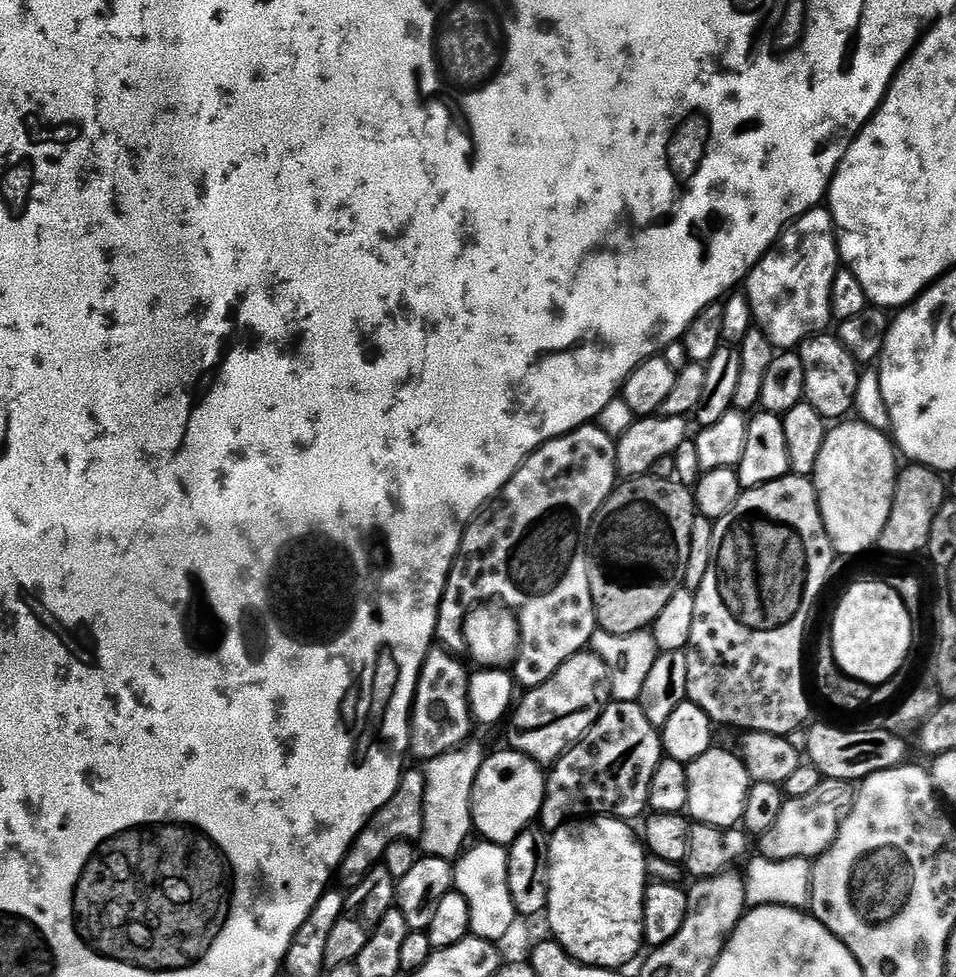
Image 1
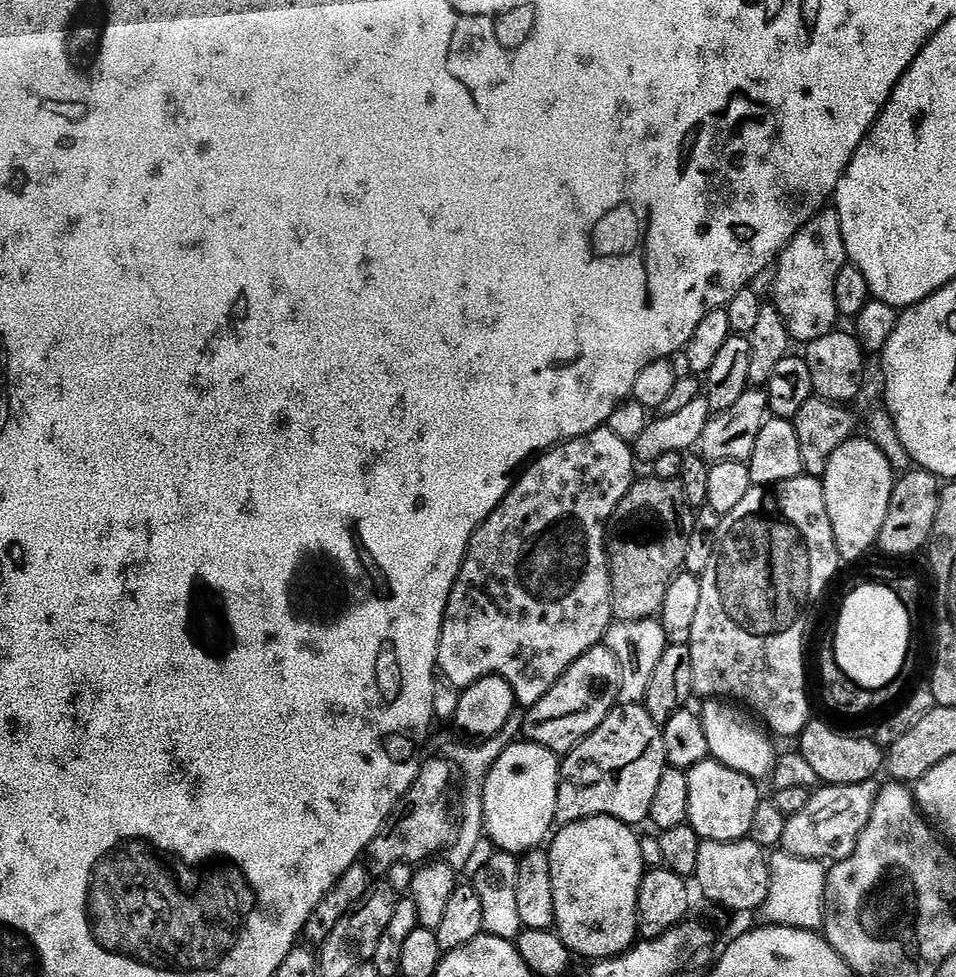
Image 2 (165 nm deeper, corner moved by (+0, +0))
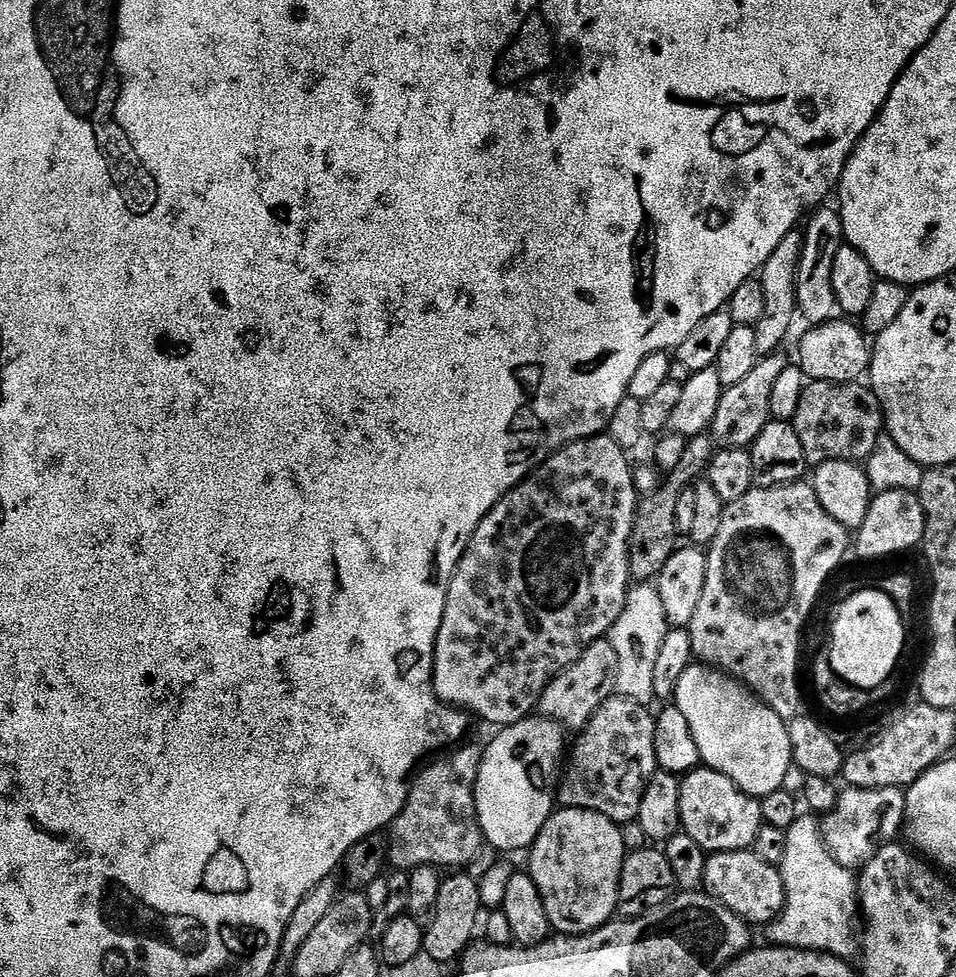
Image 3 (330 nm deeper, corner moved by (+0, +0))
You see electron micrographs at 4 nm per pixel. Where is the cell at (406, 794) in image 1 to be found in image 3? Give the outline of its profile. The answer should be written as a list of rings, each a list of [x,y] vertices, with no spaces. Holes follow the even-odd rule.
[[[457,747],[453,756],[430,765],[411,781],[408,801],[390,825],[388,858],[393,869],[460,870],[479,854],[480,847],[485,847],[476,813],[476,783],[484,754],[479,747],[464,747]]]

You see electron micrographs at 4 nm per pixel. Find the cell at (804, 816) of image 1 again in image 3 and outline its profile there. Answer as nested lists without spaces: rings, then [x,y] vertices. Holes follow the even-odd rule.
[[[845,787],[834,810],[822,820],[824,844],[831,850],[832,856],[843,868],[863,869],[876,856],[876,851],[885,841],[892,842],[901,835],[905,827],[906,792],[903,788],[865,788]]]

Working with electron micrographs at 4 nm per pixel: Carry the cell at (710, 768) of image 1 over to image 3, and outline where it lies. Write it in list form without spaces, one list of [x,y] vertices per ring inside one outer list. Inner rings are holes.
[[[693,768],[680,780],[680,823],[682,831],[706,853],[742,852],[753,847],[759,830],[765,825],[764,815],[760,809],[760,800],[755,796],[747,796],[726,774],[716,772],[713,768]]]

